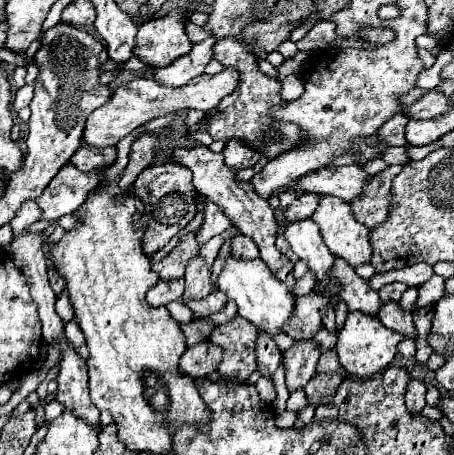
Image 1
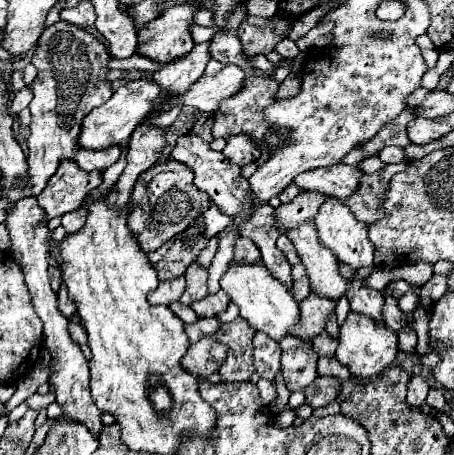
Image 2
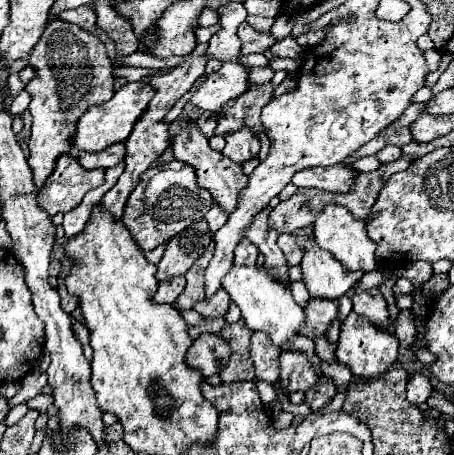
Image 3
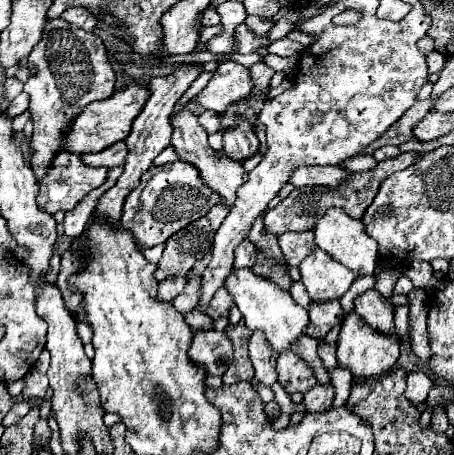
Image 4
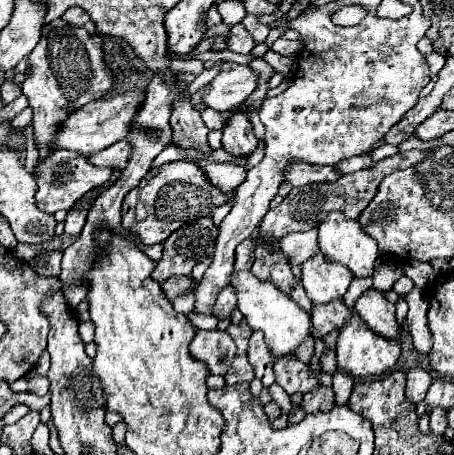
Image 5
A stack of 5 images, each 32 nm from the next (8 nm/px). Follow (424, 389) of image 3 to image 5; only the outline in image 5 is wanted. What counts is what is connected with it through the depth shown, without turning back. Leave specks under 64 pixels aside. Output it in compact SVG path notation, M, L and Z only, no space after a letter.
M420 368L408 370L408 374L406 374L406 398L412 404L422 402L426 398L426 392L428 392L432 382L434 382L432 372L426 372L426 370L420 370Z

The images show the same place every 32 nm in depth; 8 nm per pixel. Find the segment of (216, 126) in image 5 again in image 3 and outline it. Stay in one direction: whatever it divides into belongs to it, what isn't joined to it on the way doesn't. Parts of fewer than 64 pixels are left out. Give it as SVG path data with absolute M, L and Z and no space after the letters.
M205 112L198 120L197 124L201 133L210 139L213 136L214 130L216 128L217 120L213 113Z

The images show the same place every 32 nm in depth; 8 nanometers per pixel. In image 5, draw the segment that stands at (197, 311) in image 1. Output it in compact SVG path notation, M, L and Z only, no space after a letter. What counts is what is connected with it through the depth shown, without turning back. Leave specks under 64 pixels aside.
M224 288L218 296L216 296L216 302L212 306L212 316L216 318L228 318L230 312L234 310L236 306L236 296L232 296L232 288Z

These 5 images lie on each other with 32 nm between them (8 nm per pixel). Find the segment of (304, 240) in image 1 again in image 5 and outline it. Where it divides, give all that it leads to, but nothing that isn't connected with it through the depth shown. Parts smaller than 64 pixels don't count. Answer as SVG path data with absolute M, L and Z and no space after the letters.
M316 252L310 260L302 262L302 284L312 304L326 304L346 294L354 274L344 264L328 262L322 252Z

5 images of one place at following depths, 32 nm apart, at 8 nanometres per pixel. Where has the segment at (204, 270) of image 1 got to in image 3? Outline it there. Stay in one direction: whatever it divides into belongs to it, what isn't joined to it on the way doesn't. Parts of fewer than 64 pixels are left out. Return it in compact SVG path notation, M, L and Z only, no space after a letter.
M192 266L192 270L186 272L186 288L180 294L180 298L176 300L180 310L188 310L192 308L196 302L200 302L204 298L204 270L198 270Z

